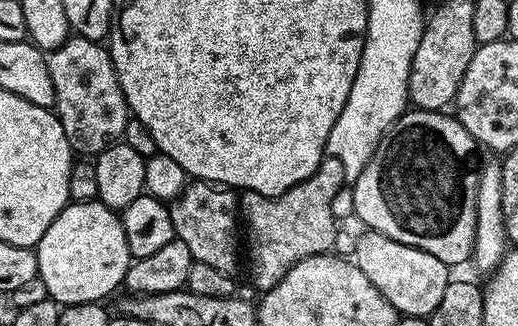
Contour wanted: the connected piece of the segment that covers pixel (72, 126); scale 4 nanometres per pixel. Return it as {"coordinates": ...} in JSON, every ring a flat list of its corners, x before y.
{"coordinates":[[72,35,71,39,52,50,47,56,47,65,55,91,54,111,65,130,72,153,94,158,109,145,120,143,127,128,129,109,110,51,98,40]]}

